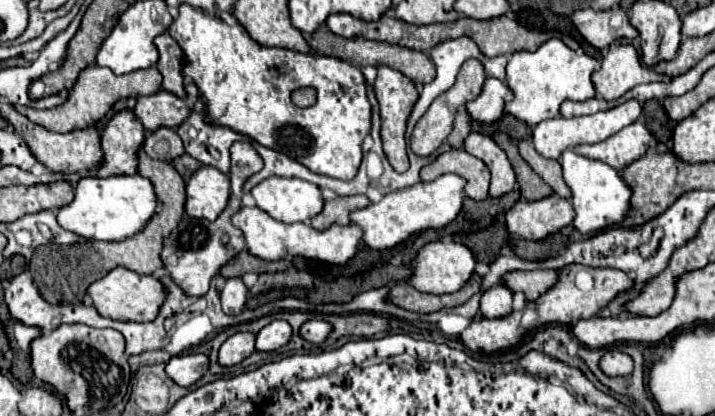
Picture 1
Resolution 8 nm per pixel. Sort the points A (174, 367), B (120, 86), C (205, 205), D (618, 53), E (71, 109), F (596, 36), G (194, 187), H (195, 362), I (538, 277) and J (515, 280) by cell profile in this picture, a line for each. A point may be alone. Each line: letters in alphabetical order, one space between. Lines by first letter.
A H
B E
C G
D
F
I J

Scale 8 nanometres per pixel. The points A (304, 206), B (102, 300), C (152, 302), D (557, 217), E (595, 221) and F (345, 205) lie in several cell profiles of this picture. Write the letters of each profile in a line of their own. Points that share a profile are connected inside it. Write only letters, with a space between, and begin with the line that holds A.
A
B C
D
E
F

